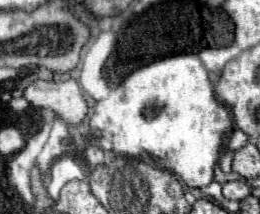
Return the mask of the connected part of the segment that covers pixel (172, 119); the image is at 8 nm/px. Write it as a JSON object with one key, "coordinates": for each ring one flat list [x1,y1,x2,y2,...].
{"coordinates":[[177,54,155,60,147,66,131,72,119,86,115,86,107,98,95,104,89,120,91,136,109,142,113,154,147,160,151,158,161,168,177,174,189,188,203,188,213,182,213,170,219,160,223,138,233,130,233,114,215,96,209,72,197,54]]}

